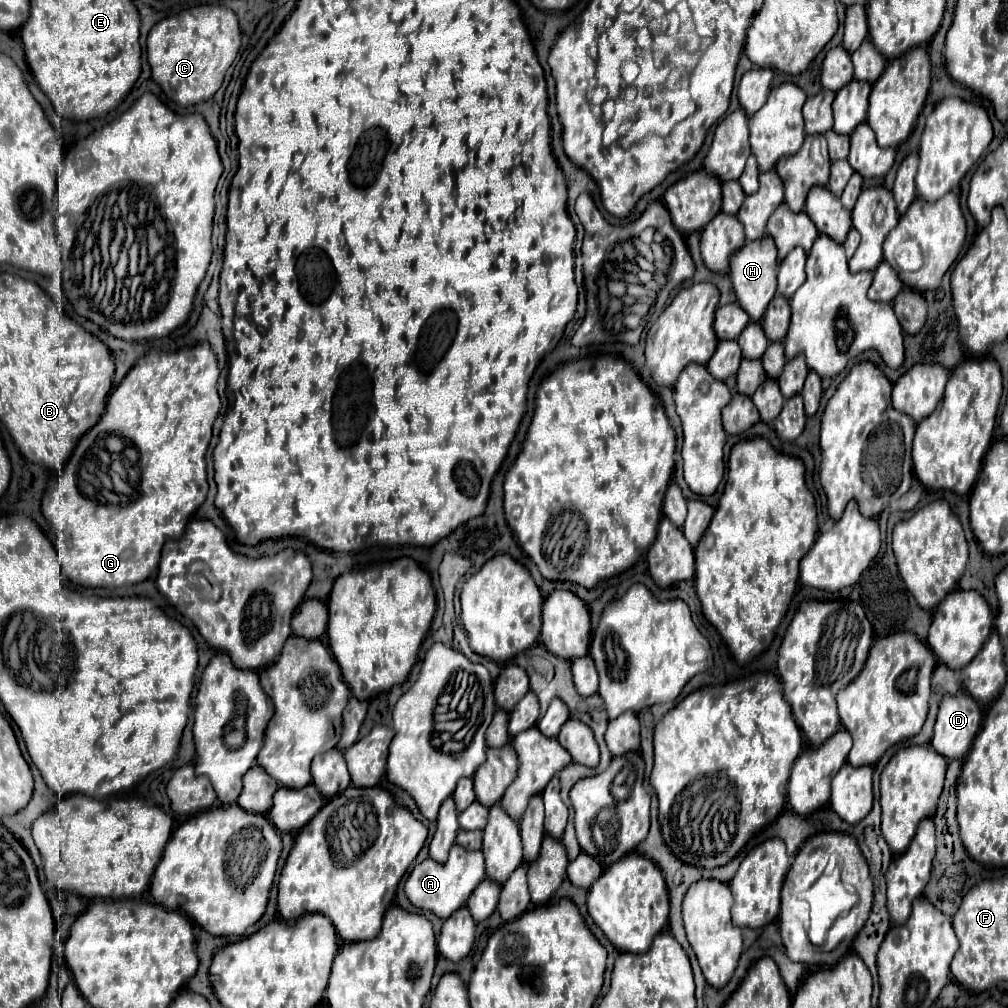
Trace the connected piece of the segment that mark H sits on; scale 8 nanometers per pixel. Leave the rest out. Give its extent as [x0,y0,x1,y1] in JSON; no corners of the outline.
[729,236,777,320]

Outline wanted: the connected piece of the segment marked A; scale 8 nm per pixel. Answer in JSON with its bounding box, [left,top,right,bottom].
[405,846,485,918]

